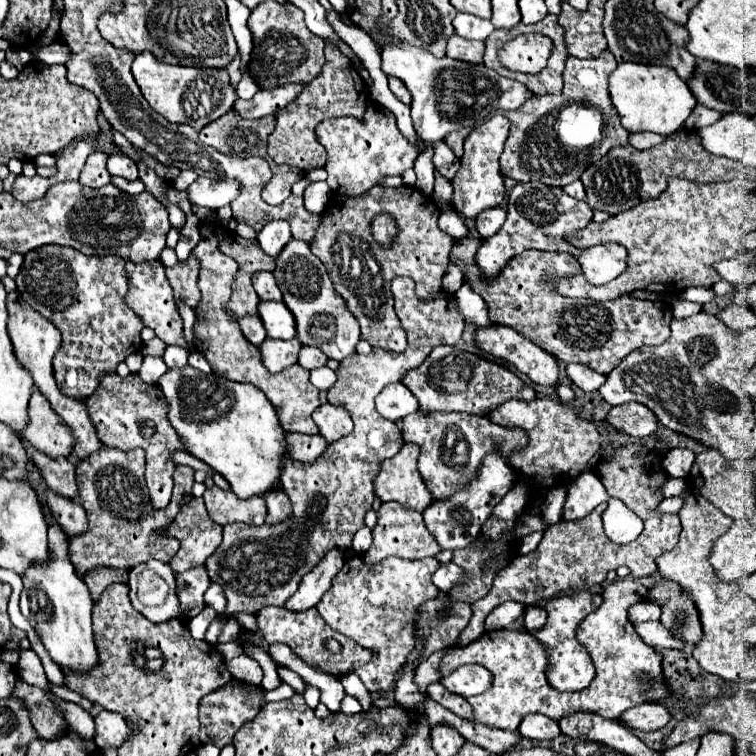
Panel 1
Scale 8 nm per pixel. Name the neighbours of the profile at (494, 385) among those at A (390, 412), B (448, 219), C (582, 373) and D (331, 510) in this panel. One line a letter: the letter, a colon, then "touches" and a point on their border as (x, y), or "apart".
A: touches (411, 393)
B: apart
C: apart
D: touches (426, 357)

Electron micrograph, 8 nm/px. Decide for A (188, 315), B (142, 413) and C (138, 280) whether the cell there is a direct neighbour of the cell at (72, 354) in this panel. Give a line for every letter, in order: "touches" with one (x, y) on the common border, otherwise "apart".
A: apart
B: touches (98, 384)
C: touches (127, 294)

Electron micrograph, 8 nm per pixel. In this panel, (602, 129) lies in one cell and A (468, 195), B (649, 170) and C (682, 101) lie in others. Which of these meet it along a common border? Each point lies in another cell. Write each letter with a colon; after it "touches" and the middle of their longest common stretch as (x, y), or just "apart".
A: touches (504, 142)
B: touches (602, 157)
C: touches (613, 104)

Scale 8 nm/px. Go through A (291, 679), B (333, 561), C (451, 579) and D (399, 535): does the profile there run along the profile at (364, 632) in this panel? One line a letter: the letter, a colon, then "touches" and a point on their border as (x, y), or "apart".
A: apart
B: touches (332, 580)
C: touches (432, 579)
D: touches (396, 556)

